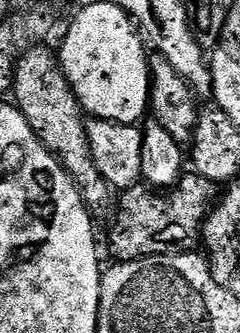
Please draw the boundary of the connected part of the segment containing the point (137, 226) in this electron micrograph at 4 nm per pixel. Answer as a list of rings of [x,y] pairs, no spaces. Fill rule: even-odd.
[[[194,172],[187,173],[177,186],[165,192],[145,184],[121,191],[113,215],[114,227],[110,230],[110,250],[115,254],[115,259],[118,262],[131,262],[157,254],[189,251],[190,241],[197,234],[199,237],[219,194],[216,183]]]

